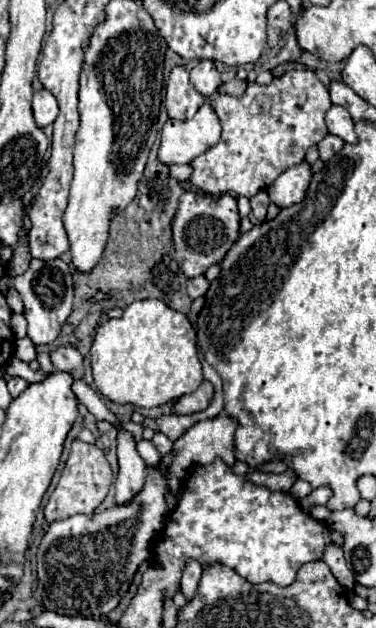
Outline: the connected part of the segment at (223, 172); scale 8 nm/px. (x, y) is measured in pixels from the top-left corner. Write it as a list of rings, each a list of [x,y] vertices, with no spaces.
[[[290,70],[284,76],[274,78],[272,84],[268,86],[260,86],[252,82],[246,94],[238,98],[216,92],[210,98],[210,104],[220,118],[222,138],[214,148],[210,148],[210,152],[200,154],[192,162],[194,174],[190,176],[190,182],[212,196],[236,194],[236,196],[246,196],[246,198],[252,198],[260,190],[266,190],[286,168],[300,164],[306,158],[308,148],[312,144],[318,144],[328,134],[326,124],[324,124],[324,114],[332,106],[328,88],[318,80],[316,72],[312,70]]]

